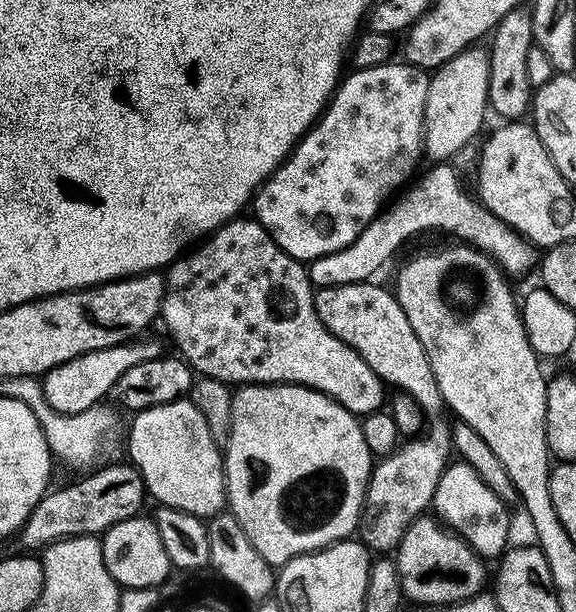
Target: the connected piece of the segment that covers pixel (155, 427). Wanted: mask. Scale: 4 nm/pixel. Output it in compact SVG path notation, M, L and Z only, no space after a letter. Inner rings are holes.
M188 400L139 410L130 426L129 461L140 472L147 495L155 503L171 506L192 516L209 520L223 513L226 500L224 454L208 432L200 408Z

